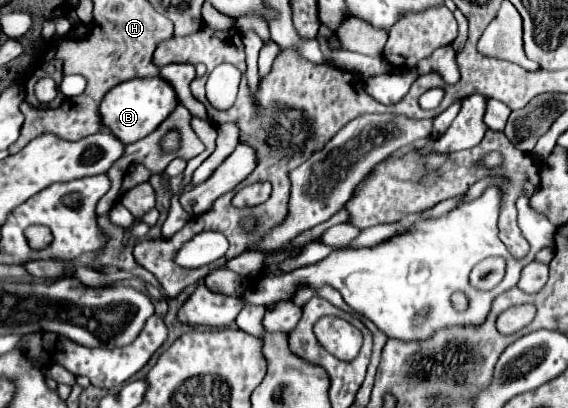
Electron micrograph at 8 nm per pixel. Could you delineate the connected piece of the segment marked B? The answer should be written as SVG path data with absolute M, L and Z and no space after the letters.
M160 76L156 78L136 78L136 80L126 80L120 86L114 86L100 102L98 114L100 122L104 128L108 128L120 142L132 144L144 136L148 136L152 130L160 126L162 120L168 118L168 114L178 106L176 96L172 86L162 80Z

